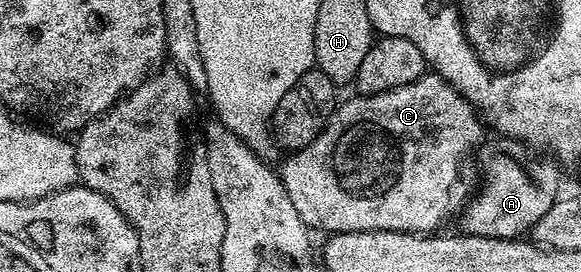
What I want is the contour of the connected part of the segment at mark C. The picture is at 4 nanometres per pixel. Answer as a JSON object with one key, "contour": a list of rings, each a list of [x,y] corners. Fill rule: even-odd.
{"contour":[[[427,71],[419,79],[407,83],[403,87],[395,87],[391,91],[371,93],[368,95],[353,95],[350,101],[342,100],[337,108],[329,116],[329,122],[323,127],[323,131],[309,145],[290,152],[285,161],[285,166],[280,166],[279,176],[287,195],[291,195],[291,203],[295,203],[295,211],[299,211],[299,219],[309,226],[310,230],[326,229],[326,234],[334,233],[378,233],[379,231],[391,231],[392,233],[420,233],[432,234],[457,208],[461,205],[461,164],[469,157],[469,152],[484,139],[487,134],[473,104],[455,87],[448,85],[438,73]]]}

